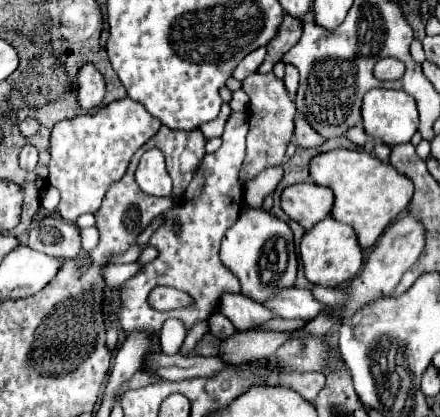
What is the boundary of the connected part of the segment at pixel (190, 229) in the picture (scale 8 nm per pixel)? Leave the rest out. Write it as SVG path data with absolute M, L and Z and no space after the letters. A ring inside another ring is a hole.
M233 112L227 120L221 148L215 154L207 154L203 158L183 198L169 212L165 212L167 222L149 240L149 244L159 250L159 256L151 264L145 264L135 278L123 284L123 306L117 312L117 320L125 334L131 334L133 330L161 332L161 324L167 318L179 318L187 328L191 328L195 322L207 320L211 316L213 304L219 302L223 292L239 292L237 276L233 276L233 272L229 272L229 268L225 268L225 264L219 260L219 246L223 232L227 232L243 208L243 184L239 180L239 170L245 158L245 136L247 114ZM175 218L181 222L181 236L177 236L173 230ZM155 286L173 286L183 290L193 298L193 304L169 312L155 310L149 304L149 292Z

